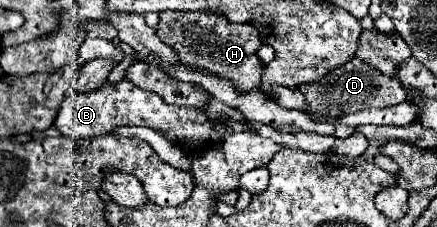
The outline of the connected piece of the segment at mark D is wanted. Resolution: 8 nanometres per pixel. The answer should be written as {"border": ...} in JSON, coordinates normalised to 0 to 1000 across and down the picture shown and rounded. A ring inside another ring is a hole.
{"border":[[[819,251],[764,304],[764,322],[746,330],[728,374],[691,374],[686,401],[696,410],[705,454],[705,498],[719,507],[719,524],[815,498],[842,471],[897,471],[934,436],[929,392],[920,392],[920,366],[906,339],[883,339],[865,322],[865,304],[851,304]]]}

